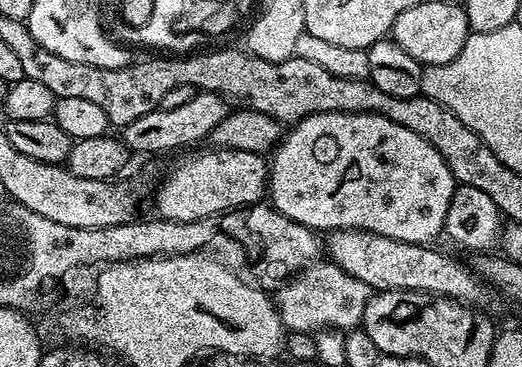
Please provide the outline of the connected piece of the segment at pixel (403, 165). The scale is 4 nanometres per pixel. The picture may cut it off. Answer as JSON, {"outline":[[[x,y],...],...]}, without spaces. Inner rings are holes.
{"outline":[[[324,112],[311,114],[307,118],[297,121],[282,135],[271,152],[269,165],[269,186],[267,189],[268,203],[279,214],[283,214],[291,222],[299,222],[303,226],[312,228],[318,233],[325,234],[334,228],[350,228],[363,230],[371,234],[383,234],[383,238],[395,238],[399,242],[428,245],[433,239],[439,237],[445,230],[447,206],[451,206],[453,192],[457,188],[457,181],[453,179],[447,162],[443,162],[443,154],[427,142],[427,138],[419,138],[415,130],[407,130],[407,126],[399,126],[399,122],[391,122],[391,118],[383,118],[374,112]]]}

